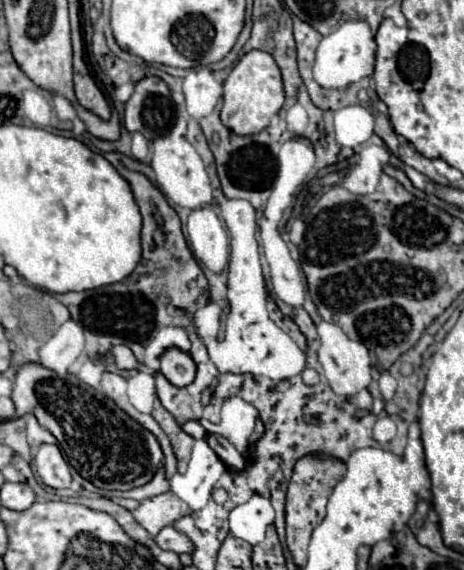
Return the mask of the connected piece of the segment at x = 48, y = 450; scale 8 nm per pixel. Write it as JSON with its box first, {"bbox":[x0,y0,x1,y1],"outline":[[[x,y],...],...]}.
{"bbox":[36,444,72,490],"outline":[[[42,444],[36,458],[36,470],[38,476],[42,478],[42,482],[54,490],[60,488],[70,488],[72,476],[70,476],[70,468],[66,464],[66,460],[62,458],[58,446],[54,444]]]}

